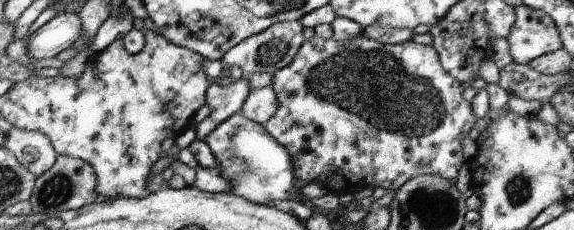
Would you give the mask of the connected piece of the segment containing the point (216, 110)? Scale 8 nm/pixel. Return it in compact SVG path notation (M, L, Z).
M250 75L243 76L236 82L223 86L212 86L207 93L207 105L211 113L201 123L194 126L196 139L205 140L223 121L241 112L246 100L250 96Z

